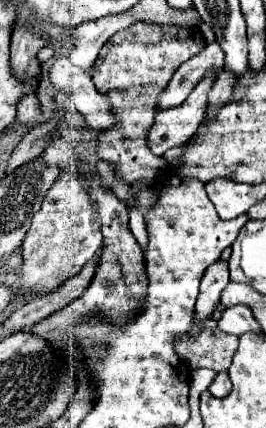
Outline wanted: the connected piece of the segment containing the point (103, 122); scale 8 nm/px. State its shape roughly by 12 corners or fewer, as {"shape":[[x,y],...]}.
{"shape":[[58,57],[50,83],[70,95],[94,129],[114,125],[112,105],[90,75]]}

